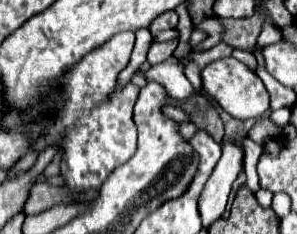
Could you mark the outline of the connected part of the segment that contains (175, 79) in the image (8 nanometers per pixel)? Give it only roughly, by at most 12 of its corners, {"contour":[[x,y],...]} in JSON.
{"contour":[[177,57],[149,71],[138,69],[147,81],[161,83],[175,99],[195,93]]}

